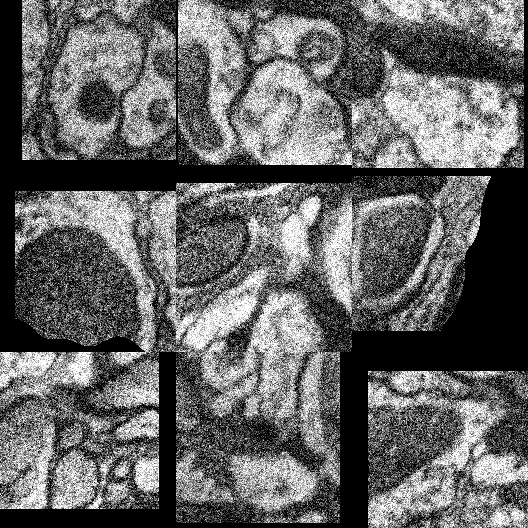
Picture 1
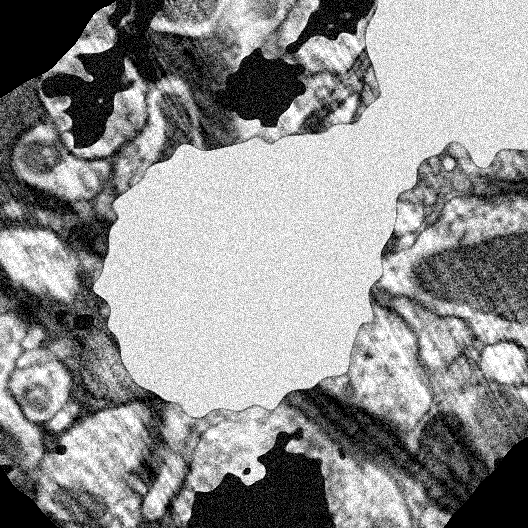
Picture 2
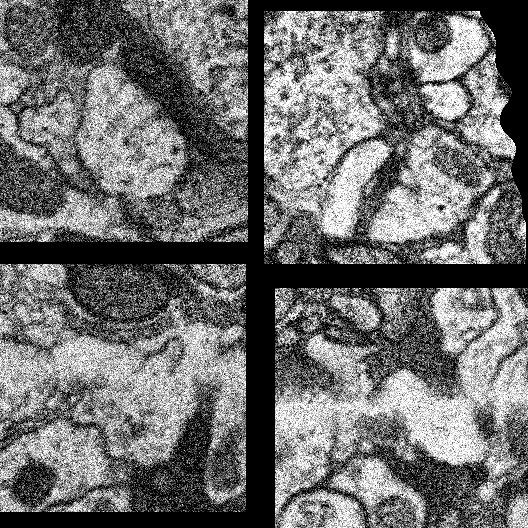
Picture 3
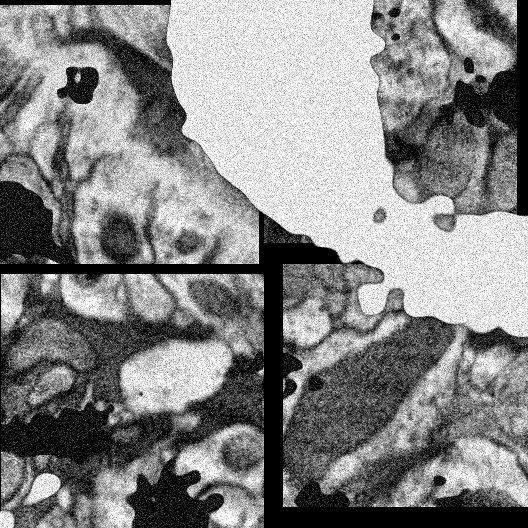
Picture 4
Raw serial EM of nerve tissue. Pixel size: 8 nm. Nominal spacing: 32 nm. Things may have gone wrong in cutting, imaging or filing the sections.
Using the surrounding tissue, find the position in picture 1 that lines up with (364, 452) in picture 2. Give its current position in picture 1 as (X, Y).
(430, 34)

